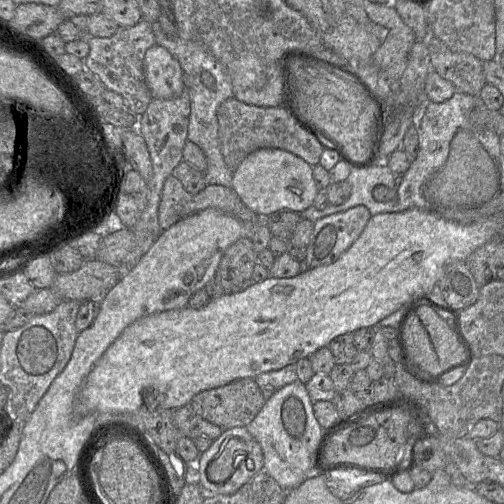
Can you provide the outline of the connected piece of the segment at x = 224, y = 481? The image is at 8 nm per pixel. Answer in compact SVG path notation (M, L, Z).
M246 427L223 429L221 435L212 440L211 446L197 459L199 486L205 495L234 494L262 469L262 448Z

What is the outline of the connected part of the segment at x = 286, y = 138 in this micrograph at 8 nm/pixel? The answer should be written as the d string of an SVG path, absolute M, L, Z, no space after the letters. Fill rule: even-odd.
M232 97L218 107L217 120L221 152L226 165L233 173L250 153L260 148L288 151L310 166L315 166L320 161L323 149L317 139L301 127L281 104L278 107L258 107Z

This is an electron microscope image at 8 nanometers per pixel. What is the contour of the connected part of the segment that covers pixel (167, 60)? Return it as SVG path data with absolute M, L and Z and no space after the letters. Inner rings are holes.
M155 44L146 51L144 73L153 98L173 99L186 89L180 63L160 45Z

